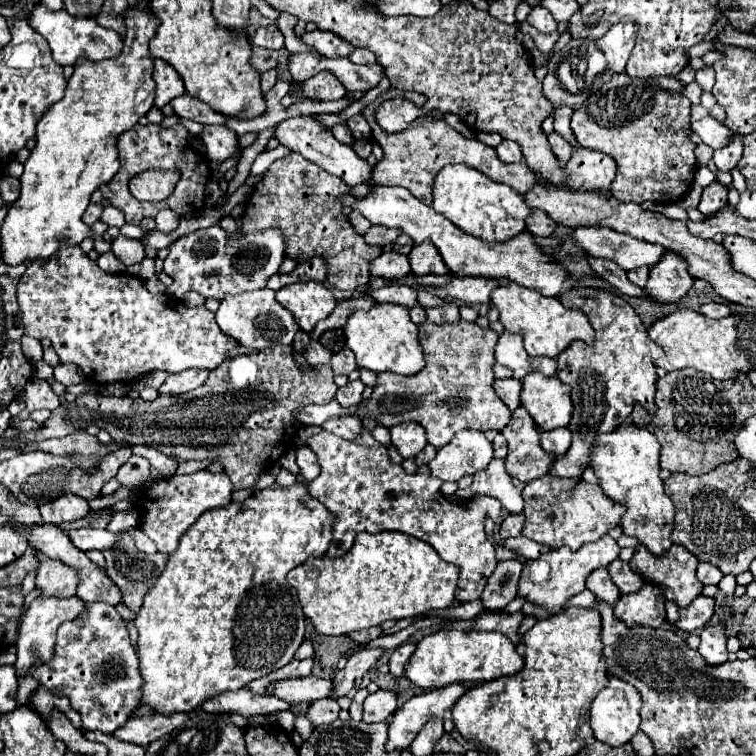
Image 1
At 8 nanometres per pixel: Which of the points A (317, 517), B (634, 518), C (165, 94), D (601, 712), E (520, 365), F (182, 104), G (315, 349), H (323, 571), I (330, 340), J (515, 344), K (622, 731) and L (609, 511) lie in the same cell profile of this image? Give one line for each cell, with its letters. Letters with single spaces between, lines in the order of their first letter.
A
B
C
D K
E J
F
G
H
I
L

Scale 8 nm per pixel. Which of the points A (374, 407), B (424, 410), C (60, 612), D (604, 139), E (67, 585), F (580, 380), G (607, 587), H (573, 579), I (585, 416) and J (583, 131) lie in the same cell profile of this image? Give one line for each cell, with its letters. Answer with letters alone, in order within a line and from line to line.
A B
C
D J
E
F I
G
H

